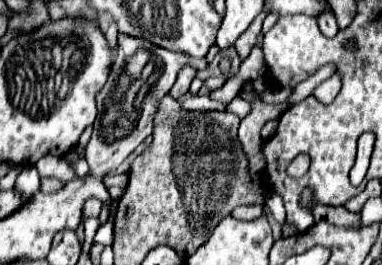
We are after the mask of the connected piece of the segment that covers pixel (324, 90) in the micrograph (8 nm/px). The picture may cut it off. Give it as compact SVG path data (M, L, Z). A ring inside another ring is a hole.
M333 74L329 80L325 80L323 84L319 84L319 86L313 90L313 96L315 96L317 100L321 100L321 102L331 102L331 98L337 96L339 88L341 88L341 80L339 80L337 74Z

